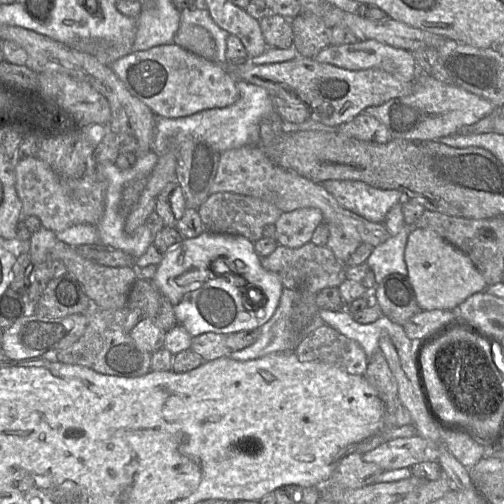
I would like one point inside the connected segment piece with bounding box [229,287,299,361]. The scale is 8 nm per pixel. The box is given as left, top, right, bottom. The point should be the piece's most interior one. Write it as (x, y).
(276, 335)

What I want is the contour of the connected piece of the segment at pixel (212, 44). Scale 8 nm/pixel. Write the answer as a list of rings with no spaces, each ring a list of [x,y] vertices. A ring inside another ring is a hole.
[[[181,25],[174,36],[174,43],[195,55],[216,61],[216,42],[203,27]]]

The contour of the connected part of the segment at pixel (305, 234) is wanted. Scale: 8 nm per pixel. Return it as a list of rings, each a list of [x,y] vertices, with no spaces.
[[[299,208],[283,212],[275,223],[279,245],[298,248],[312,239],[313,232],[324,223],[322,212],[317,208]]]

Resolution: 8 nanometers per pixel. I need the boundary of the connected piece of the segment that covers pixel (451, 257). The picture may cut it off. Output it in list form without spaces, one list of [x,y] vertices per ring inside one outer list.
[[[415,228],[404,252],[407,278],[422,310],[454,310],[471,295],[487,289],[487,283],[471,259],[435,231]]]

